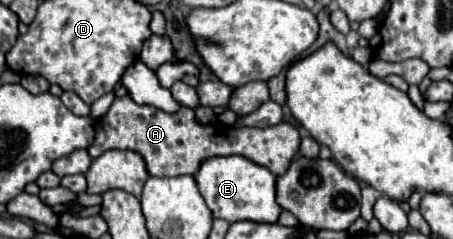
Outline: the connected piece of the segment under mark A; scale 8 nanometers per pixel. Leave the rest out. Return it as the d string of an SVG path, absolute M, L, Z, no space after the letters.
M129 95L115 99L109 111L99 117L95 125L95 141L87 149L95 159L107 149L129 149L145 159L151 177L179 177L195 175L201 161L215 155L243 155L249 161L267 167L273 175L283 175L287 165L299 149L299 131L289 123L273 127L227 127L227 125L201 125L189 107L181 107L169 115L151 105L139 105Z

